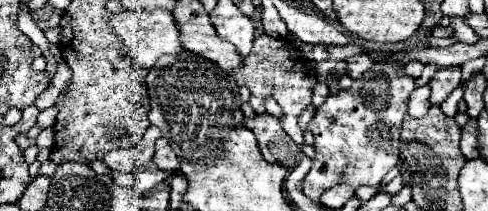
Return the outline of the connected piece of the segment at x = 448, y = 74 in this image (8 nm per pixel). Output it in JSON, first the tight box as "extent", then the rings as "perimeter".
{"extent":[429,67,461,105],"perimeter":[[[447,67],[447,69],[439,69],[433,79],[429,81],[431,87],[431,105],[441,105],[449,93],[459,87],[461,83],[461,67]]]}

